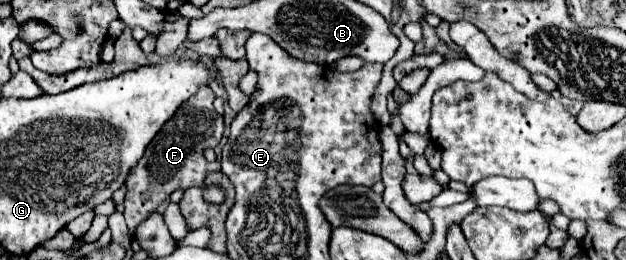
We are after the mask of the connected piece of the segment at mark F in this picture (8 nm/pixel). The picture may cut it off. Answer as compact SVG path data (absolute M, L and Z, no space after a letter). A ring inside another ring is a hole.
M204 88L188 102L184 102L150 142L142 160L130 170L126 178L126 224L130 232L134 232L134 228L174 190L204 186L206 174L220 170L220 164L212 164L204 158L204 150L216 148L224 132L224 118L212 106L214 98L214 92L210 88Z

